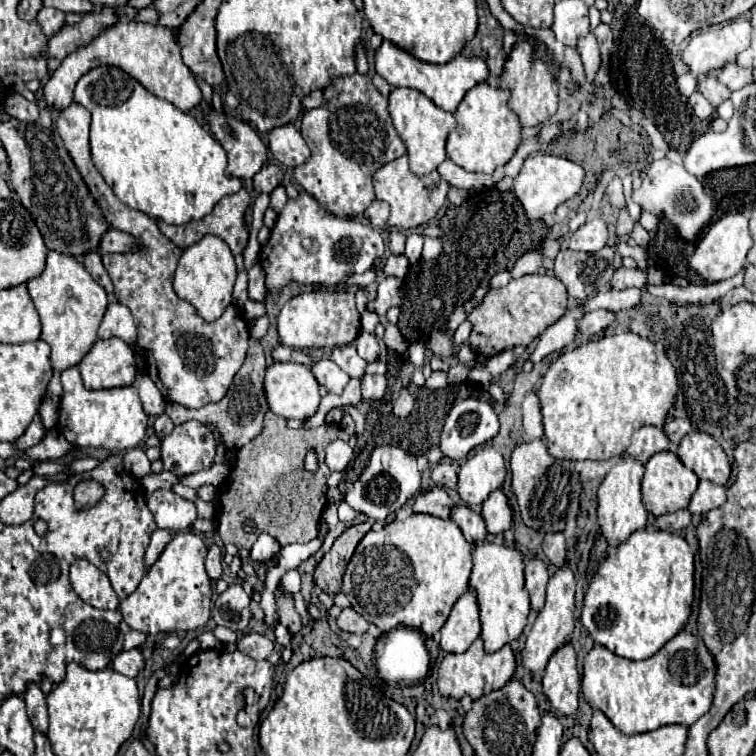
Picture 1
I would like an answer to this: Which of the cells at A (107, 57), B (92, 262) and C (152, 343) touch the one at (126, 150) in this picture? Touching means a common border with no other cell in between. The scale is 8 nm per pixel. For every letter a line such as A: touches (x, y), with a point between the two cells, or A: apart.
A: touches (136, 80)
B: apart
C: touches (100, 173)

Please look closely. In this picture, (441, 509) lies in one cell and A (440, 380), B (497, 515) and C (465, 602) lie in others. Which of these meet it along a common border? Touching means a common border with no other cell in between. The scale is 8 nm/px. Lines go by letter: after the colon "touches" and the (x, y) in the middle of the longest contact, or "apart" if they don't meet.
A: apart
B: apart
C: apart

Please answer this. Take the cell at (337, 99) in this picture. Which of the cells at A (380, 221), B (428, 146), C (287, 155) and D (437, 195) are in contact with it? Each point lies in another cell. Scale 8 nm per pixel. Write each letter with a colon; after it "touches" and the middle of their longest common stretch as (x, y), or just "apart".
A: touches (368, 206)
B: touches (394, 127)
C: touches (308, 148)
D: touches (380, 168)

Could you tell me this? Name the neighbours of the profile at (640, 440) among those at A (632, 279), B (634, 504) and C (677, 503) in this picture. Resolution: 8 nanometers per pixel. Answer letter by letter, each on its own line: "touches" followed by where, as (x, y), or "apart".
A: apart
B: touches (633, 458)
C: touches (656, 452)

